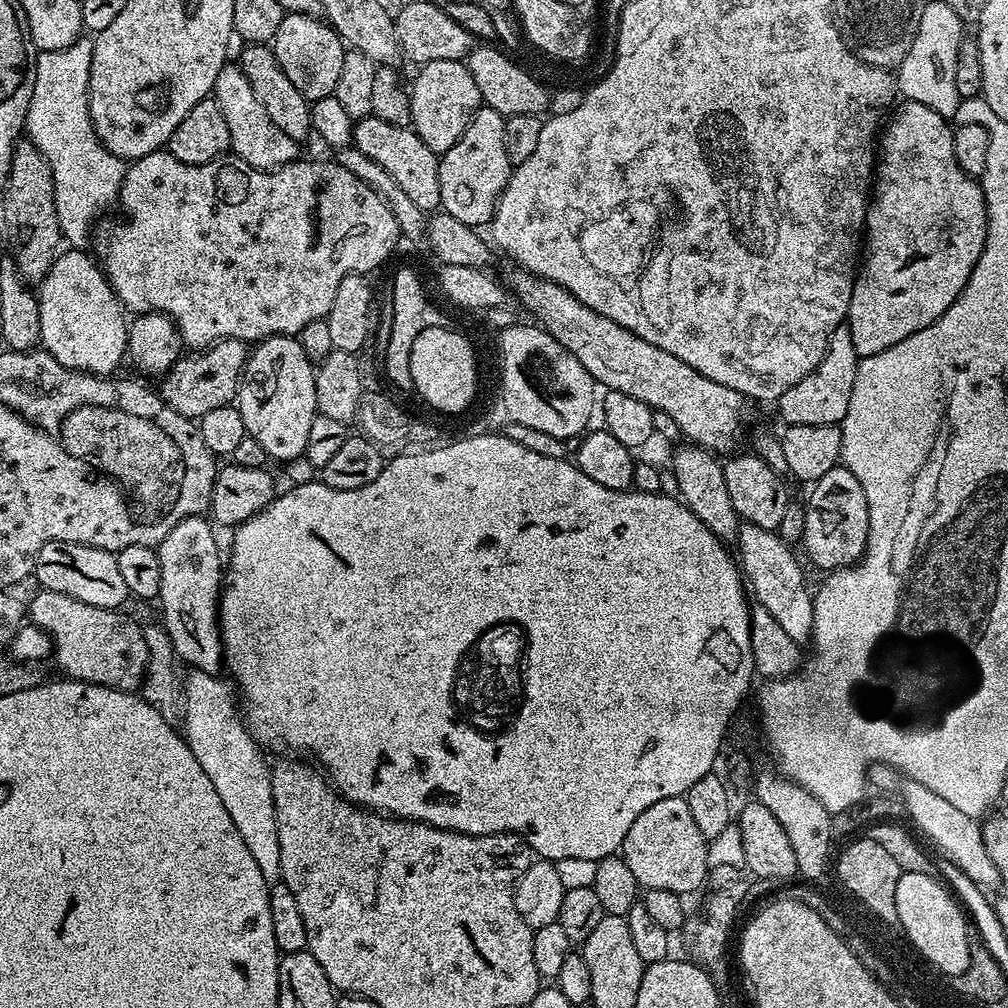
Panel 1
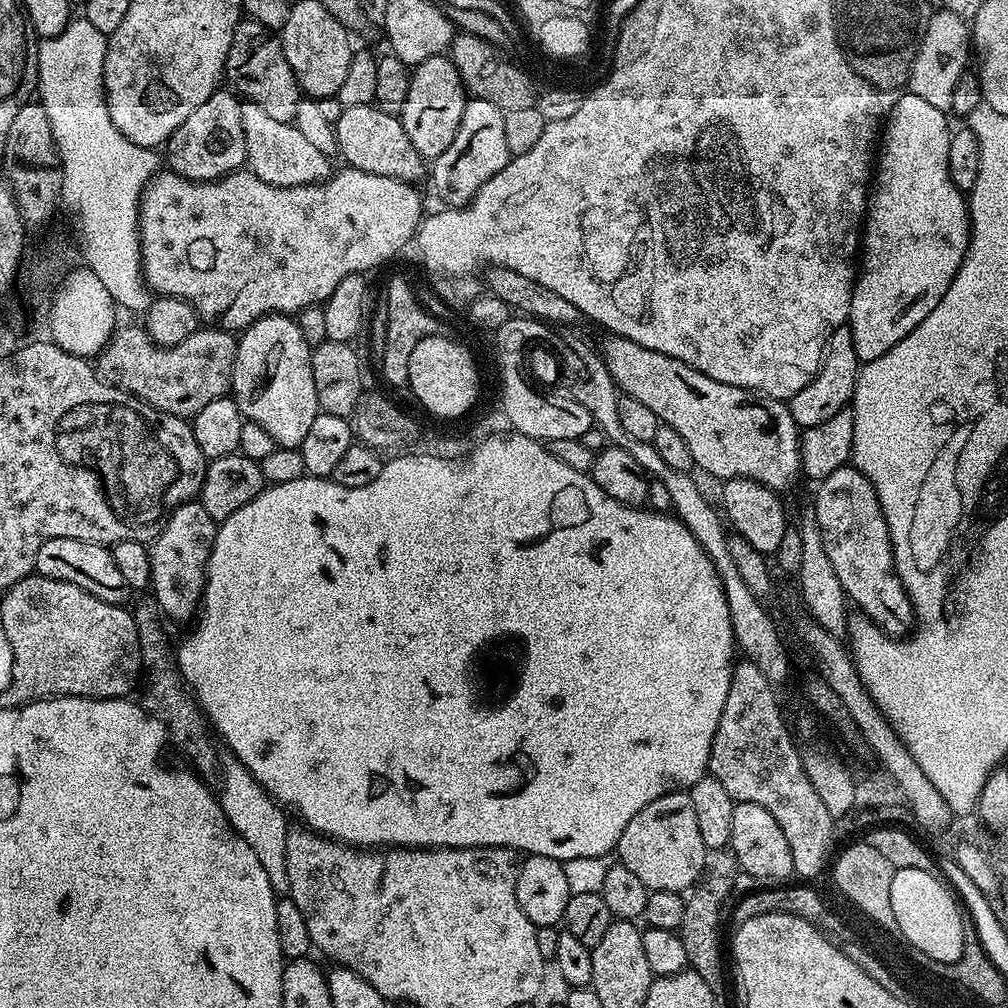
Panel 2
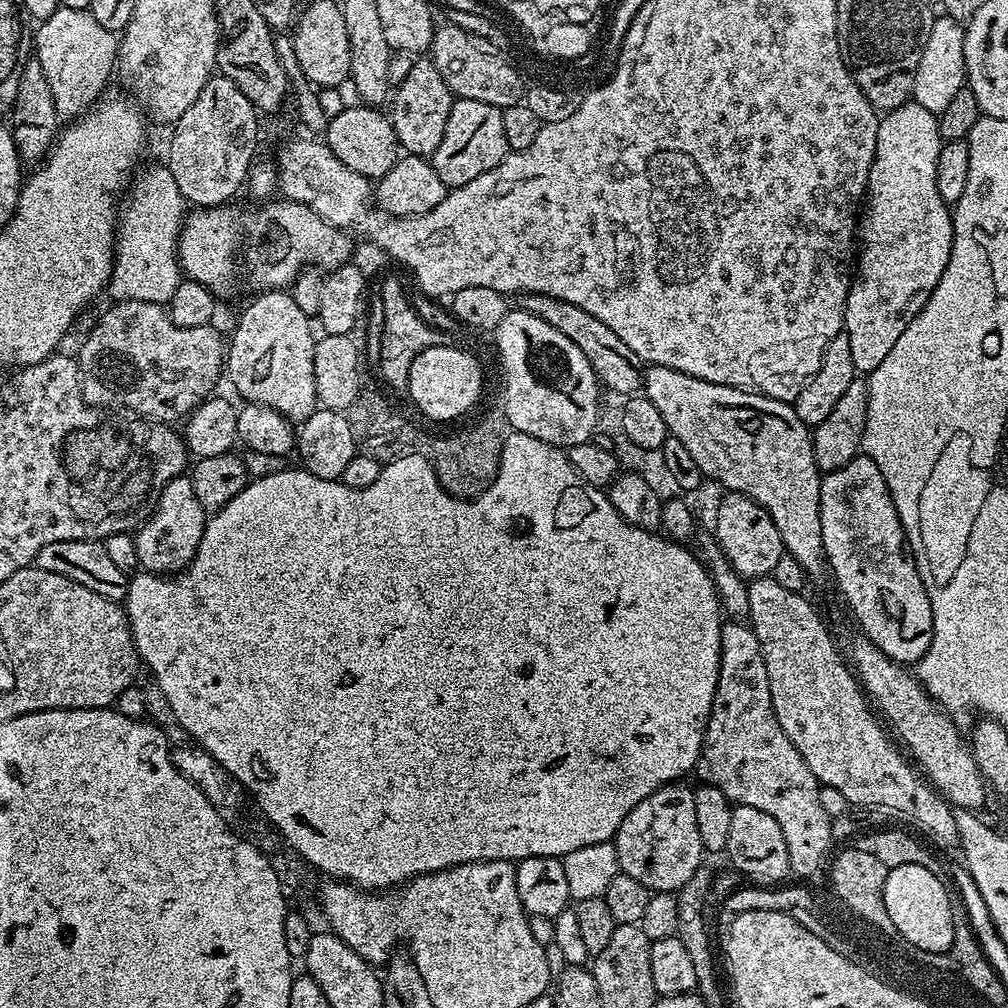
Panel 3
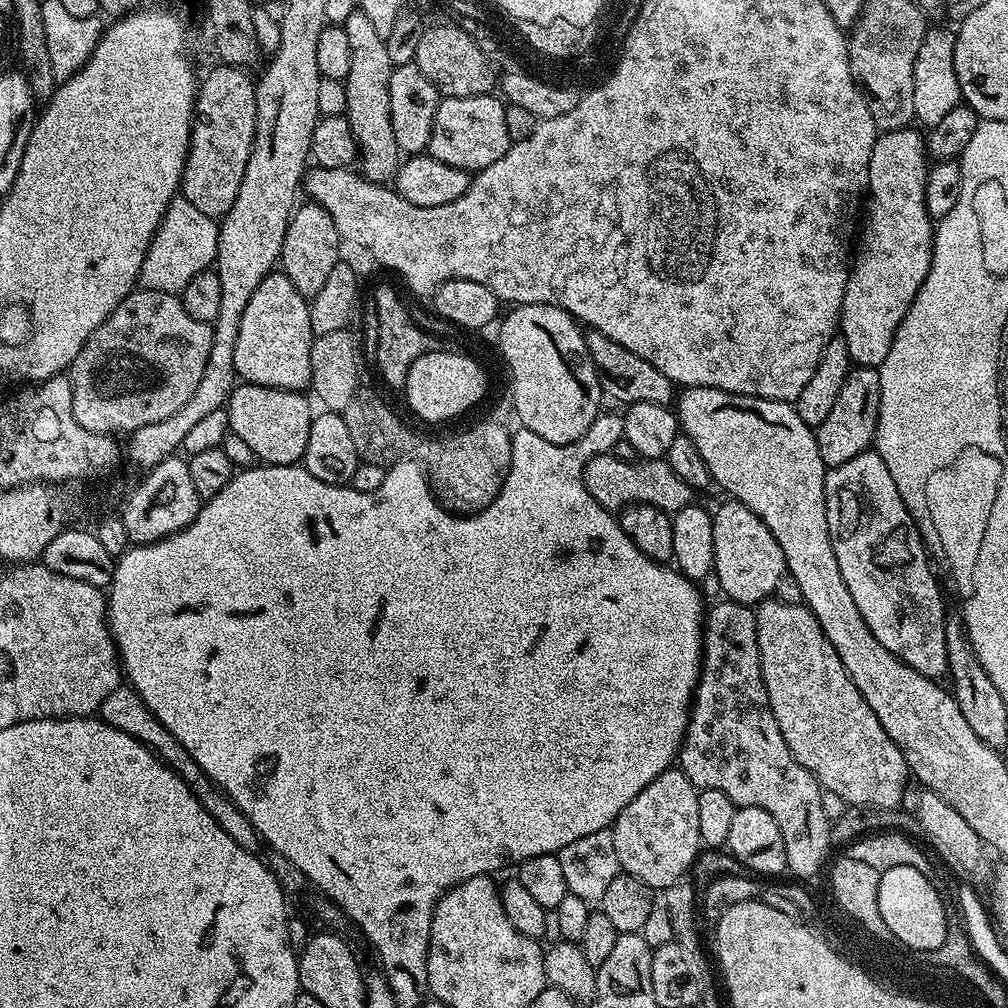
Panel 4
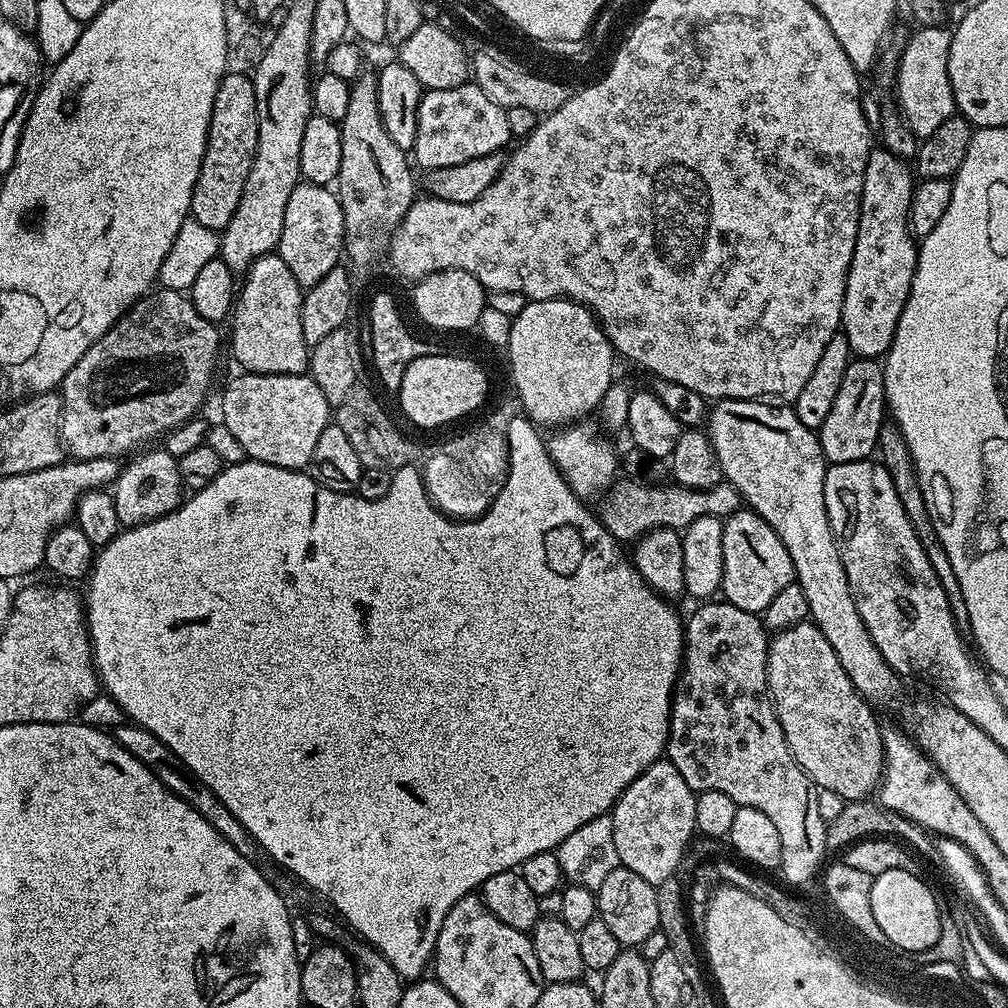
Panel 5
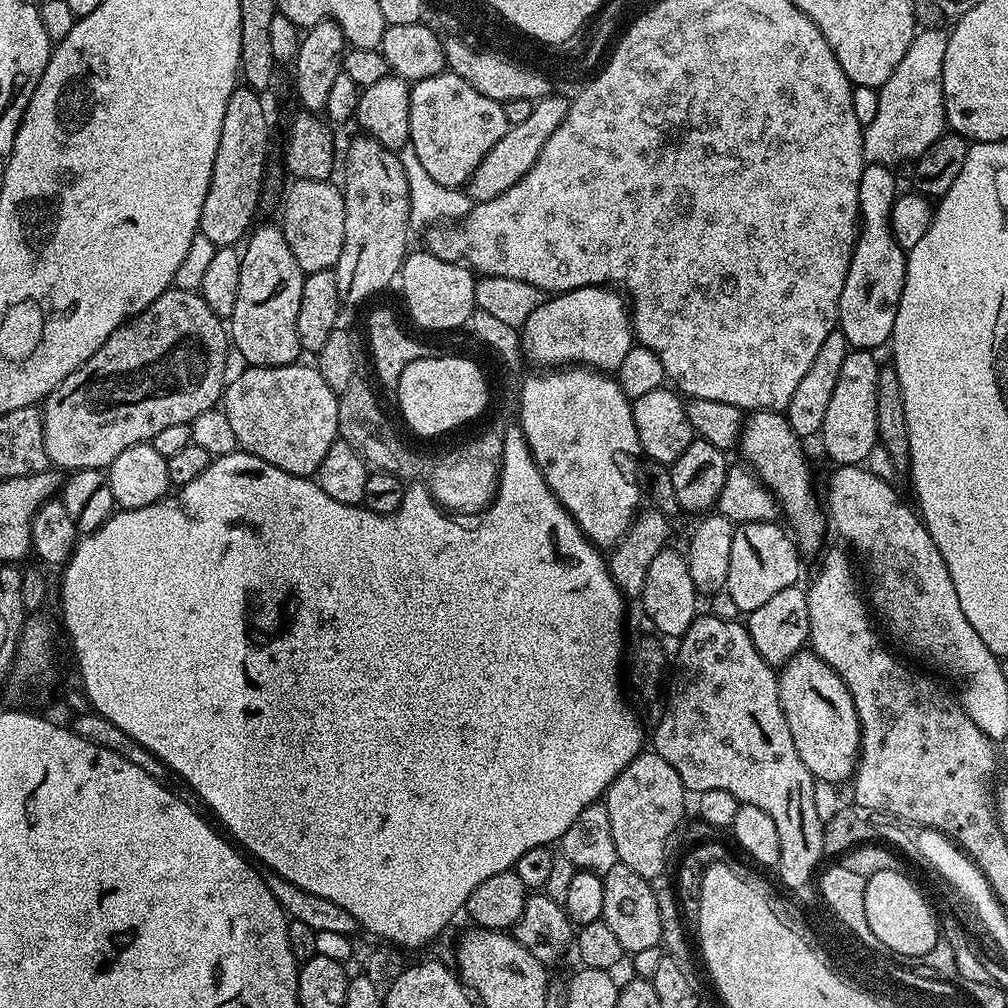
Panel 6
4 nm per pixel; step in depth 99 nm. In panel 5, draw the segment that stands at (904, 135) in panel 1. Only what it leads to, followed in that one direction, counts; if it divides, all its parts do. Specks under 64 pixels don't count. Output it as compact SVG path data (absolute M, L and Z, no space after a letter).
M883 146L873 147L870 158L866 162L866 178L862 182L858 234L854 242L852 261L848 267L840 319L840 327L844 337L848 339L848 345L860 358L880 358L887 353L896 333L898 318L906 306L910 286L914 282L918 244L912 235L912 229L908 227L908 211L912 201L913 187L913 169Z

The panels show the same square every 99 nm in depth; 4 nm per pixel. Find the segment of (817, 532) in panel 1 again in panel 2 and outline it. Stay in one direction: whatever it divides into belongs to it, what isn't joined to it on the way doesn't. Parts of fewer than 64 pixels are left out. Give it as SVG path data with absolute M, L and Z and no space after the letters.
M845 466L819 481L817 488L814 505L822 542L845 595L886 635L907 637L914 628L914 609L894 571L890 534L874 486L857 468Z

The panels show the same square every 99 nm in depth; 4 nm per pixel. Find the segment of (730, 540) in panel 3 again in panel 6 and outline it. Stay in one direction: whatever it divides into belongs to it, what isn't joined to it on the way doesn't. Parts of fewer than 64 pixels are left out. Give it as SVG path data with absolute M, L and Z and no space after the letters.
M746 522L734 527L734 538L730 542L730 574L726 596L741 614L758 610L778 590L786 590L797 583L800 576L802 553L795 539L779 528L779 523Z

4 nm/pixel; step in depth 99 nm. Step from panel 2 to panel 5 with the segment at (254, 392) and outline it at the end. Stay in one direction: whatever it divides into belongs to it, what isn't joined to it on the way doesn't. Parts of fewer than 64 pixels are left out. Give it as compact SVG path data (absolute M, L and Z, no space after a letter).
M278 254L258 258L243 273L230 317L232 356L244 372L304 374L310 346L302 338L302 289Z

